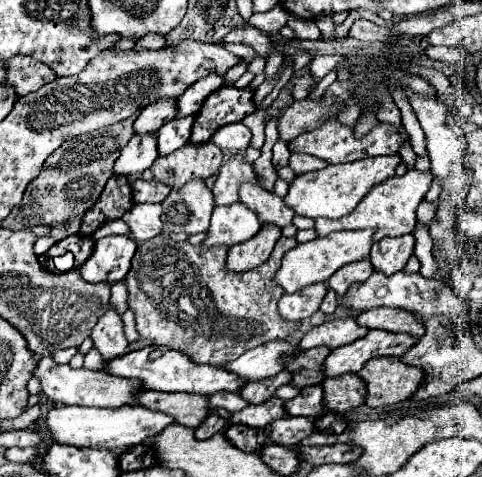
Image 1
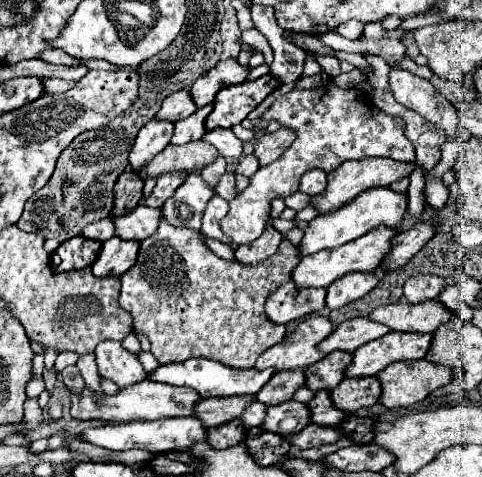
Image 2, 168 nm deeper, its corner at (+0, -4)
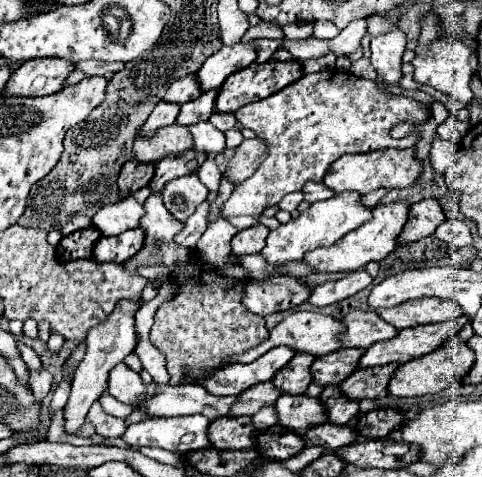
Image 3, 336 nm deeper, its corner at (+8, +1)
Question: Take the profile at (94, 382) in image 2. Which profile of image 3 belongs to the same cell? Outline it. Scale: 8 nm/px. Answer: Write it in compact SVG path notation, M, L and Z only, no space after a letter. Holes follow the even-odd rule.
M96 400L92 404L92 408L88 410L88 422L92 422L96 426L96 432L100 436L112 436L112 438L118 438L124 434L126 430L126 422L124 418L116 418L116 416L110 416L102 410L100 402Z

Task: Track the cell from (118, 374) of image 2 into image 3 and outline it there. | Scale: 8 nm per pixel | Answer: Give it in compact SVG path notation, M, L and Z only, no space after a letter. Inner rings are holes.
M124 362L116 364L116 368L112 368L110 372L110 380L108 380L108 392L124 402L134 406L138 400L144 398L144 382L140 378L138 372L134 372L132 368L128 368Z

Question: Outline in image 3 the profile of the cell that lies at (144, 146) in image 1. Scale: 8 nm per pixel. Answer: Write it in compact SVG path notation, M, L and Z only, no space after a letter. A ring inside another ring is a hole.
M158 102L156 108L152 110L152 114L148 116L148 120L146 120L146 122L142 124L142 128L138 130L138 136L152 136L152 134L156 134L160 128L174 124L178 112L180 112L180 106L168 104L168 102Z

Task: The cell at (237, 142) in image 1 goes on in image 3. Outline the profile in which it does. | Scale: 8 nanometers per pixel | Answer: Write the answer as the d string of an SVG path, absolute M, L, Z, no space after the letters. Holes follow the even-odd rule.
M198 122L188 128L194 136L194 150L206 154L220 154L226 150L226 136L210 122Z

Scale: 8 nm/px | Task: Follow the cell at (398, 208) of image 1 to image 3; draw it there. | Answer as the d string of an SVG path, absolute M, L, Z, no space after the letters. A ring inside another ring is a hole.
M340 192L328 200L314 202L298 218L292 218L288 224L282 224L280 228L272 230L266 240L266 246L262 248L262 254L270 264L284 264L284 262L292 262L292 260L302 260L302 256L308 250L334 244L344 234L356 230L358 226L362 226L370 218L372 218L372 208L362 204L362 196L356 196L356 192Z

